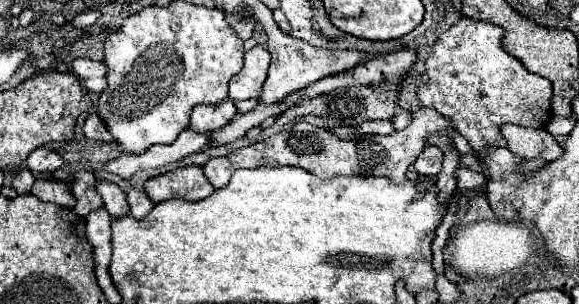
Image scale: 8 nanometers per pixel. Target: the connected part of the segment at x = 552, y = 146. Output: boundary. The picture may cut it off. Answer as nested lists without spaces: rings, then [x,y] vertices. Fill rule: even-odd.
[[[502,125],[502,135],[508,141],[508,149],[520,159],[544,159],[546,163],[556,161],[562,155],[562,147],[546,129],[526,129],[520,125]]]

